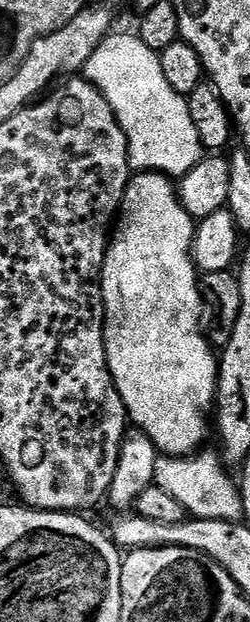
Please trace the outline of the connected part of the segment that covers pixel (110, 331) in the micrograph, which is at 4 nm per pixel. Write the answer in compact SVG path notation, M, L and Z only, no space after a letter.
M136 172L127 185L121 212L118 214L117 224L113 229L113 240L108 244L107 257L103 261L103 334L105 335L105 351L107 352L109 371L113 375L117 391L127 408L130 424L134 428L140 429L145 435L149 435L149 439L153 439L155 448L159 450L160 454L169 457L186 457L194 454L202 446L199 444L207 437L209 410L215 405L215 384L219 382L217 353L204 337L201 324L203 320L203 294L199 291L201 277L196 270L195 261L191 257L191 245L195 241L196 228L197 221L187 213L179 200L179 194L172 178L162 173Z

